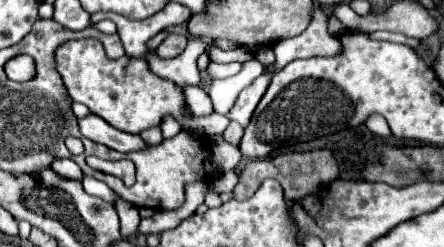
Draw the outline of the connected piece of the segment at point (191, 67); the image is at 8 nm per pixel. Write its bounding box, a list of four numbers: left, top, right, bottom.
[143,38,205,90]

